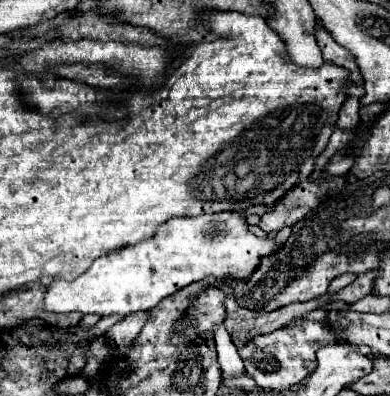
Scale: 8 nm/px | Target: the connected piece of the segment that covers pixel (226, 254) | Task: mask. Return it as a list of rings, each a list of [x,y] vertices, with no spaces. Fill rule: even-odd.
[[[223,211],[223,213],[211,213],[211,215],[197,215],[197,217],[173,217],[171,221],[165,221],[155,231],[155,237],[149,237],[147,241],[141,241],[139,245],[127,245],[121,251],[107,253],[93,261],[93,265],[85,271],[85,275],[77,277],[75,281],[63,281],[55,279],[51,287],[47,287],[45,295],[45,311],[51,313],[71,313],[79,311],[83,315],[97,313],[97,315],[127,315],[135,311],[147,311],[153,309],[163,297],[169,297],[171,293],[197,283],[209,275],[217,279],[231,279],[231,281],[245,281],[249,275],[253,275],[261,261],[265,257],[275,255],[281,249],[281,243],[275,239],[259,239],[249,231],[247,217],[239,211]]]

